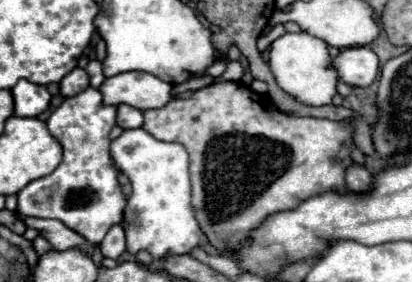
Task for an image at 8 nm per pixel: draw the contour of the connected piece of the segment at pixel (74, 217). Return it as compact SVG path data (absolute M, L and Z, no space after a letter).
M94 87L68 97L50 115L48 129L64 149L62 163L46 177L28 183L18 193L18 213L24 217L58 219L72 231L98 245L108 229L122 221L126 197L110 163L110 131L116 125L118 109L106 105L102 93Z

